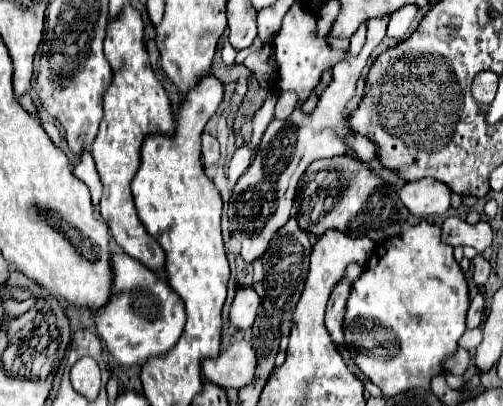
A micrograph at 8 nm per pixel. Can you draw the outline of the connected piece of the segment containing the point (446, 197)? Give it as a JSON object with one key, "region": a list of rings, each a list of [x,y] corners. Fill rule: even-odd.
{"region":[[[435,178],[407,182],[399,190],[399,198],[413,216],[421,216],[421,218],[429,214],[443,214],[451,206],[449,186]]]}

